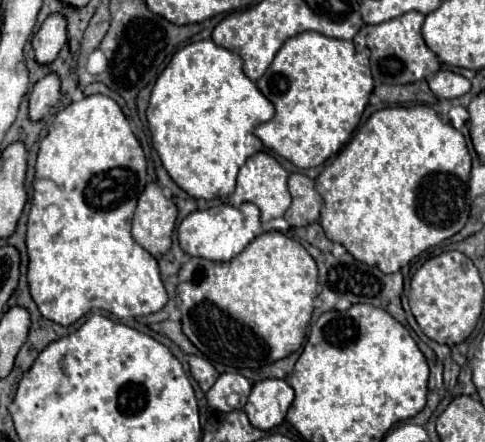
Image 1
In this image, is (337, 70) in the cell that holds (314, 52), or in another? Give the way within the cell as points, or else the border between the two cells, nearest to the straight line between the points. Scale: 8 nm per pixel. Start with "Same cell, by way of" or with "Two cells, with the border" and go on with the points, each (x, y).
Same cell, by way of (325, 62)

